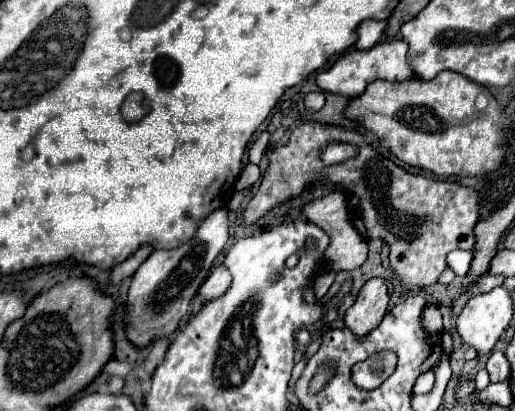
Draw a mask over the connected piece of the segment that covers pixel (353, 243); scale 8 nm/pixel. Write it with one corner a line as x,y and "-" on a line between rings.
333,191
329,195
305,205
303,213
307,215
309,221
313,221
317,227
321,227
331,239
329,247
325,249
327,265
331,265
335,271
347,271
347,269
357,269
365,263
365,259
367,259
367,241
351,225
347,205
345,205
345,195
341,191

